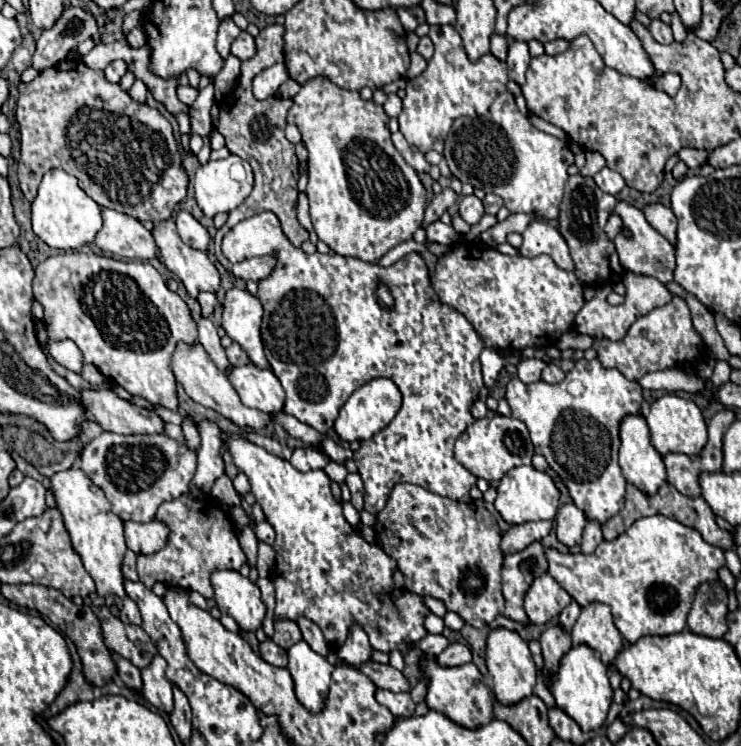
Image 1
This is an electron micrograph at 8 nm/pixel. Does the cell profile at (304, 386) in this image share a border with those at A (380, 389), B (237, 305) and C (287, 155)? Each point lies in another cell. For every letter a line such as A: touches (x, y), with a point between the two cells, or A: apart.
A: touches (360, 387)
B: touches (260, 332)
C: touches (279, 223)

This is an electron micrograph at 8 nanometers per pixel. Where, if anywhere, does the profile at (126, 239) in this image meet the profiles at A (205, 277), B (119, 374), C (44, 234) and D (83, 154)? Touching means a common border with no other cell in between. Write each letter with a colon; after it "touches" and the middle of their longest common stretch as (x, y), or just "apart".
A: touches (155, 243)
B: touches (133, 260)
C: touches (102, 225)
D: touches (123, 213)

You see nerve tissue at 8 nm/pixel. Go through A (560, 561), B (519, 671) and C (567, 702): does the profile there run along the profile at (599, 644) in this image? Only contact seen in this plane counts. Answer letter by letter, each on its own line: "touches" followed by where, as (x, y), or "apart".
A: touches (611, 617)
B: apart
C: touches (594, 650)

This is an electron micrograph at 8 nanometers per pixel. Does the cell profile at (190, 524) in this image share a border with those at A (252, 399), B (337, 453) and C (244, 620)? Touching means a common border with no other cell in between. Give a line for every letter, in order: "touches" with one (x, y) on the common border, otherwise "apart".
A: apart
B: apart
C: touches (213, 572)

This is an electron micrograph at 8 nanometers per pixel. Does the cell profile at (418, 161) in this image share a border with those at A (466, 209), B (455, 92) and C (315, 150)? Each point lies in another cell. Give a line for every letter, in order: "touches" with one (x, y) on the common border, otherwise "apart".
A: apart
B: touches (412, 144)
C: touches (403, 157)

